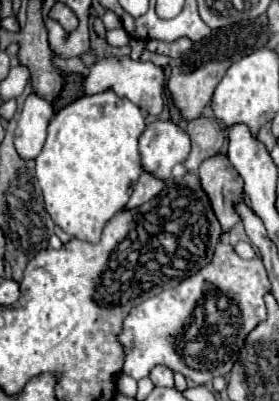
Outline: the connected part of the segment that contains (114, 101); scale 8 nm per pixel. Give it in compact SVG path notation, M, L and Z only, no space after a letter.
M113 90L95 96L83 96L53 116L47 128L45 146L35 160L37 162L35 176L43 192L45 210L59 228L63 228L67 234L79 240L87 242L99 240L103 226L119 210L123 210L135 182L139 180L139 174L143 172L137 148L137 140L143 130L145 130L145 118L139 106L135 106L127 98L119 98Z

